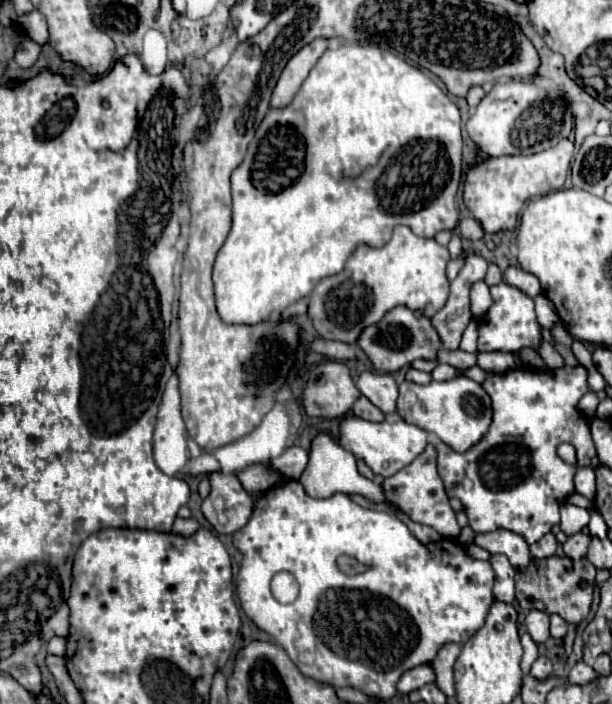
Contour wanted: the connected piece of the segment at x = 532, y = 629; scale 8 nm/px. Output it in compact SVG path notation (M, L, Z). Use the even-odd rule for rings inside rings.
M531 610L525 616L525 628L535 642L545 642L549 638L549 614L541 610Z

